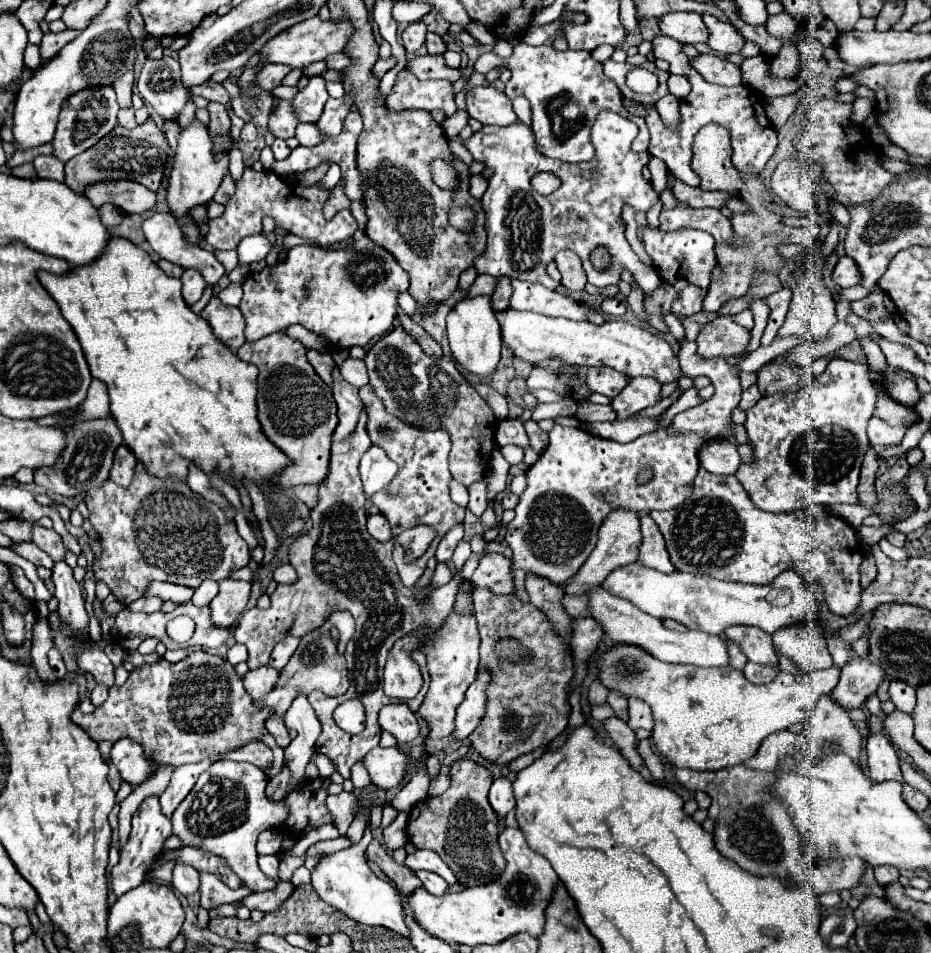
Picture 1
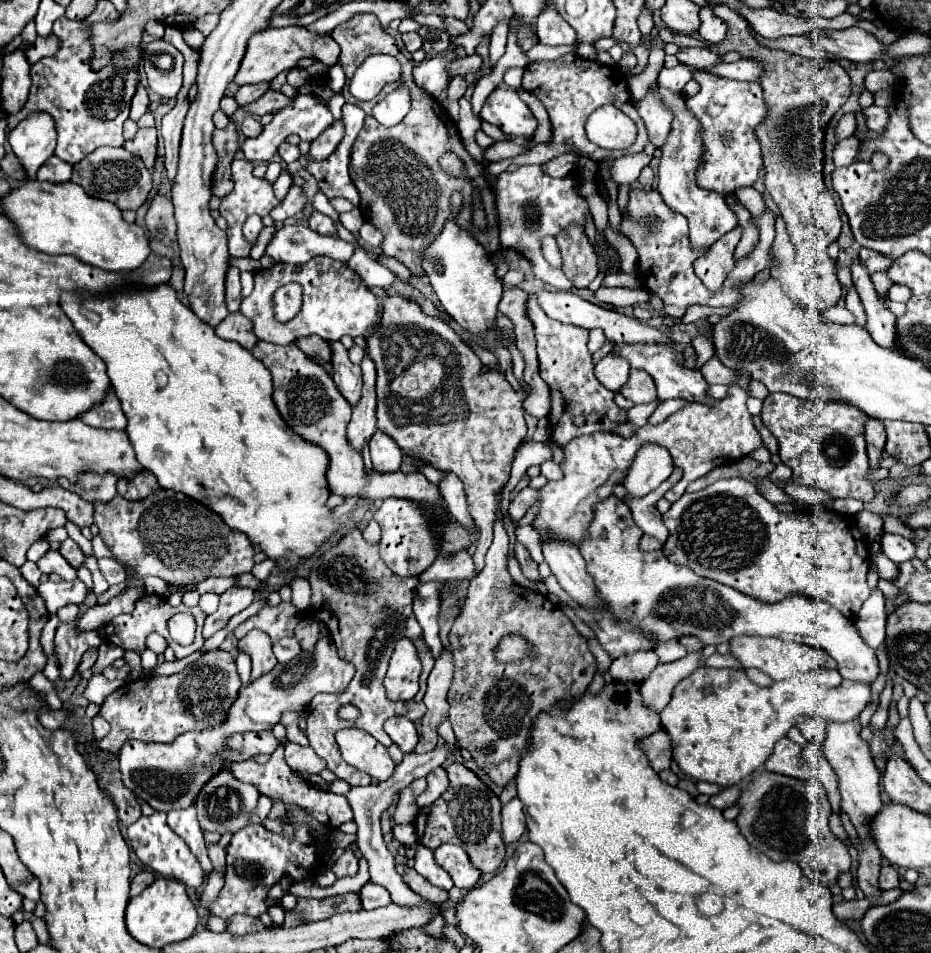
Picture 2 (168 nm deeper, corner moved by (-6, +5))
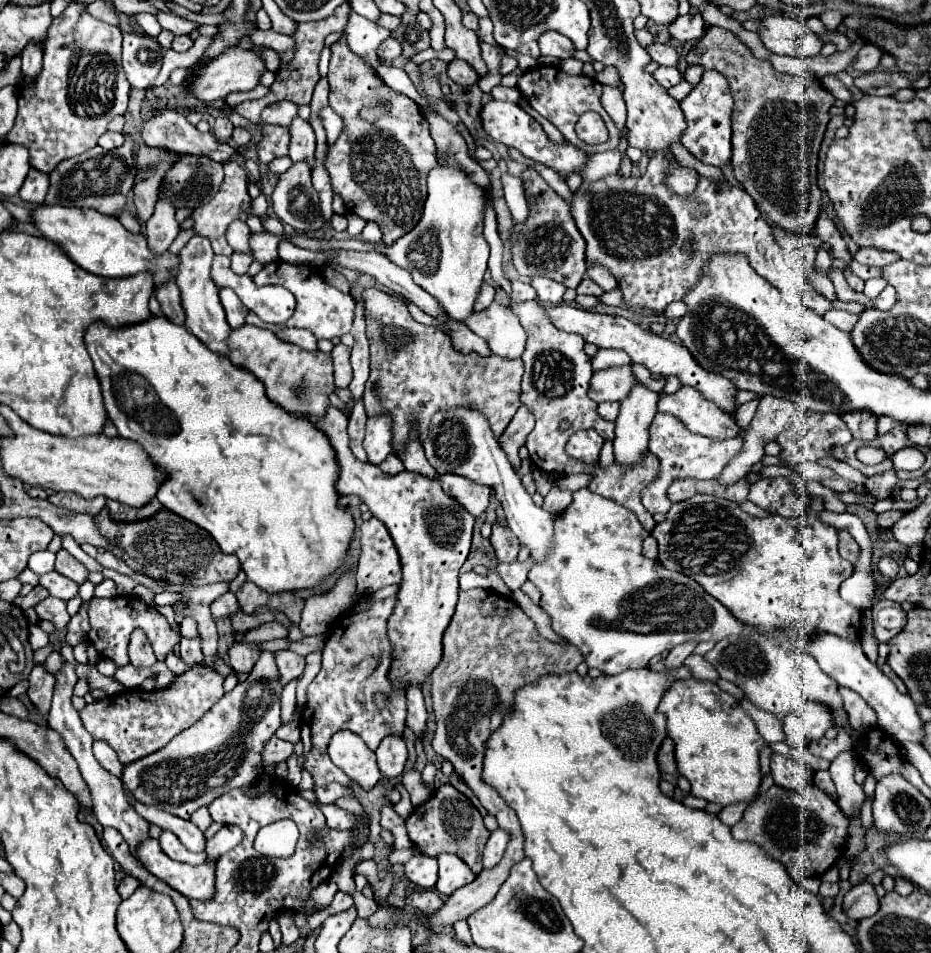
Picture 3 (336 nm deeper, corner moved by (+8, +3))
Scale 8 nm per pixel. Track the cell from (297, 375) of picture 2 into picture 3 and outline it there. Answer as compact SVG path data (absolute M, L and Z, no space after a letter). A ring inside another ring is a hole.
M329 407L325 417L321 417L321 419L307 417L307 419L313 421L321 431L327 433L327 437L331 439L331 445L337 453L337 459L339 459L339 465L341 465L341 477L339 477L339 483L337 483L337 491L341 495L361 497L361 501L369 507L373 517L383 521L389 535L393 537L393 543L395 543L399 559L401 559L403 579L399 583L397 603L395 603L395 609L389 617L389 631L387 631L391 647L393 647L393 663L391 663L391 669L389 669L389 679L399 681L401 683L399 687L403 691L407 691L411 685L423 687L425 679L441 663L441 655L443 655L441 639L443 639L443 633L445 633L453 613L455 613L457 593L459 593L457 575L459 575L459 569L465 563L469 547L471 547L471 533L473 533L475 517L463 505L459 505L451 495L447 495L443 491L439 479L429 479L429 477L423 477L419 473L409 473L409 471L403 471L403 473L397 473L397 475L387 475L379 467L373 467L371 463L357 461L355 455L349 449L347 417L339 409Z

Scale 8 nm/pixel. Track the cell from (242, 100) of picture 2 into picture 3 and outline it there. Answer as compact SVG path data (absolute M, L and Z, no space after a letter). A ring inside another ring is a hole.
M221 115L221 117L215 119L211 133L217 139L217 143L227 143L229 137L231 137L231 133L233 133L233 123L225 115Z

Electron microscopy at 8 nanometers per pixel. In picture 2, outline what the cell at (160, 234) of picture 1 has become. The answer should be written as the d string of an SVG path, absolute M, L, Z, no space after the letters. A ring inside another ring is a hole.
M229 267L225 277L225 301L229 311L239 311L241 305L241 285L239 285L239 269Z

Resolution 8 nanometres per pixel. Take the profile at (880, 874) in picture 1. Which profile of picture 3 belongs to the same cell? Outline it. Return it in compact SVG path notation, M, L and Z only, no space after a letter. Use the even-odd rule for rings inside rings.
M869 883L855 885L843 897L843 909L845 909L845 915L853 921L861 921L865 917L875 915L879 909L879 897L875 893L875 887Z

